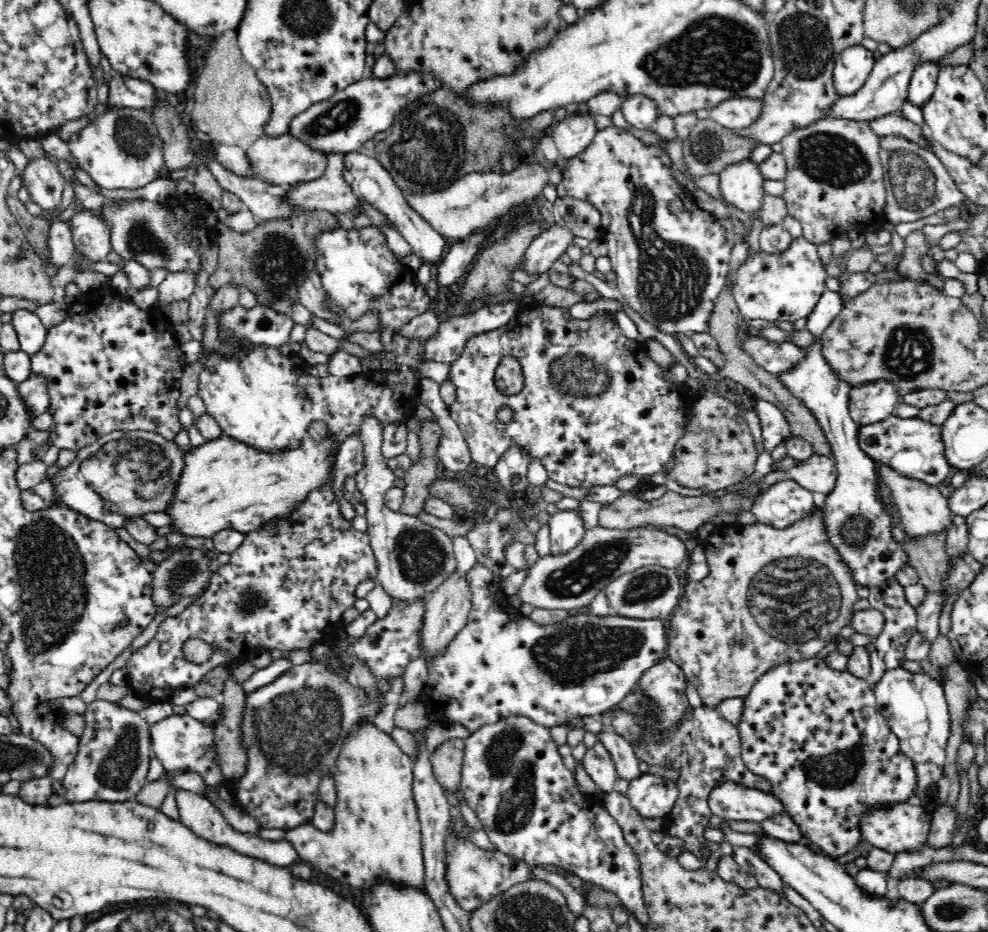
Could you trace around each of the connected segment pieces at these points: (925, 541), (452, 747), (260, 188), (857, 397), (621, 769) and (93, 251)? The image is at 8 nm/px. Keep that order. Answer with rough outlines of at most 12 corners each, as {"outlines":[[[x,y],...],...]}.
{"outlines":[[[939,532],[908,535],[900,546],[919,583],[937,587],[947,568],[946,538]],[[465,740],[445,742],[429,761],[446,792],[461,788]],[[218,161],[209,170],[259,220],[287,216],[280,205],[286,186],[242,179]],[[884,380],[853,388],[849,415],[862,427],[892,415],[902,397]],[[604,728],[596,737],[610,753],[618,776],[641,774],[631,742]],[[92,211],[66,221],[76,256],[107,262],[106,223]]]}

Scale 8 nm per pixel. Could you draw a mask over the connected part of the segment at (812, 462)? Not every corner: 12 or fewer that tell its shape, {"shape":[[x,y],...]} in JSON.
{"shape":[[812,454],[786,474],[766,474],[757,489],[791,479],[810,492],[828,495],[838,466]]}

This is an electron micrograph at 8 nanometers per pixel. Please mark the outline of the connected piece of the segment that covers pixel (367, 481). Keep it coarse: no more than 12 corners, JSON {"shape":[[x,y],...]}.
{"shape":[[362,414],[362,493],[379,583],[425,598],[452,570],[453,538],[384,502],[396,474],[385,424]]}

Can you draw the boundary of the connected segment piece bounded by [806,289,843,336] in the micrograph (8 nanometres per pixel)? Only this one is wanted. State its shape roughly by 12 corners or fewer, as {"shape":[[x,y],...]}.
{"shape":[[826,289],[806,317],[806,330],[821,336],[842,309],[838,291]]}

